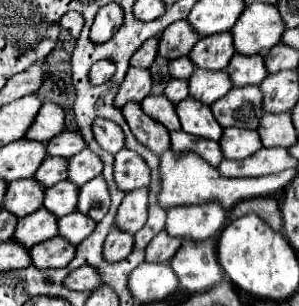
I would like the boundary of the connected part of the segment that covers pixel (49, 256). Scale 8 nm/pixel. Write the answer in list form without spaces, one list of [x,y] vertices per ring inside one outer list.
[[[52,237],[30,249],[32,267],[34,269],[62,269],[72,261],[74,251],[76,251],[74,245],[64,243],[64,239],[60,237]]]

